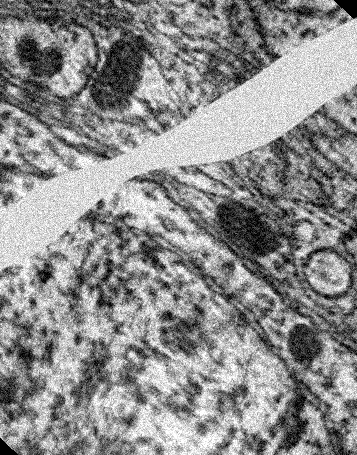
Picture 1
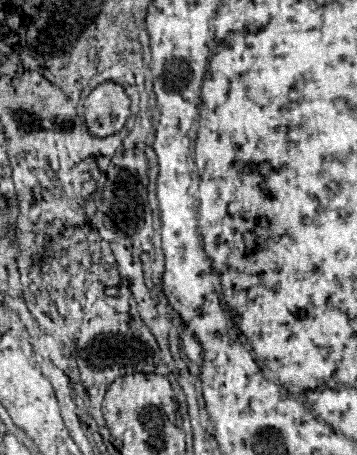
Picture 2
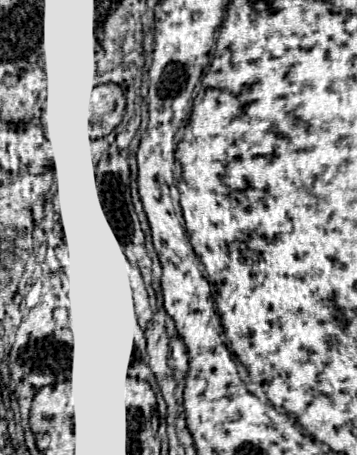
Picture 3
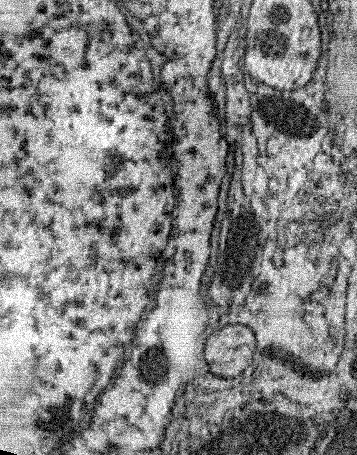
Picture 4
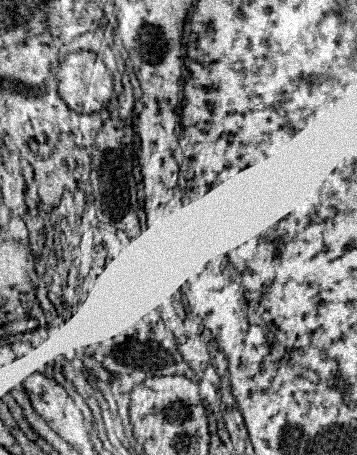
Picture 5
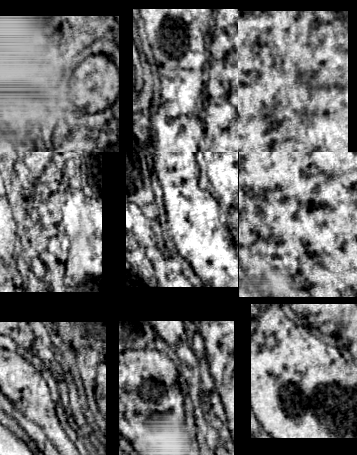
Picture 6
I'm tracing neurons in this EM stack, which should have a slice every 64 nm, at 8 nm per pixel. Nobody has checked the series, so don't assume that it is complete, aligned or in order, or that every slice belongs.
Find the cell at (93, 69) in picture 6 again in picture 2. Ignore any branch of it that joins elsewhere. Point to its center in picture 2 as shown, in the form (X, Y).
(107, 110)

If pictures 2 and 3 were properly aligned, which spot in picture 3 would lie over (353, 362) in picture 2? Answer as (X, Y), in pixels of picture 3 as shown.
(337, 379)

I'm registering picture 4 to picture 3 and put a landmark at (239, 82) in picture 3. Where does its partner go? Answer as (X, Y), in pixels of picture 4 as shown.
(90, 346)

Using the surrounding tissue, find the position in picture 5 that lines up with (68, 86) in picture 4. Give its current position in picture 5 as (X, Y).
(346, 295)

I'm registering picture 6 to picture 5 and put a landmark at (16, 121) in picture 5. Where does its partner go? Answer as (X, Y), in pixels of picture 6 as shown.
(25, 124)

